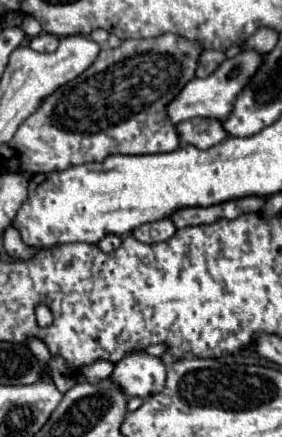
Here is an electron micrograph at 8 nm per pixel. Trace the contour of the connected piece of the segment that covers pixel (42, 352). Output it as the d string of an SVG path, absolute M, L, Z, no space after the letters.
M29 337L29 339L27 339L27 345L29 345L29 349L33 351L33 355L35 355L37 359L41 359L41 363L47 363L47 361L51 359L51 353L49 353L49 349L45 347L45 343L43 343L41 339Z

